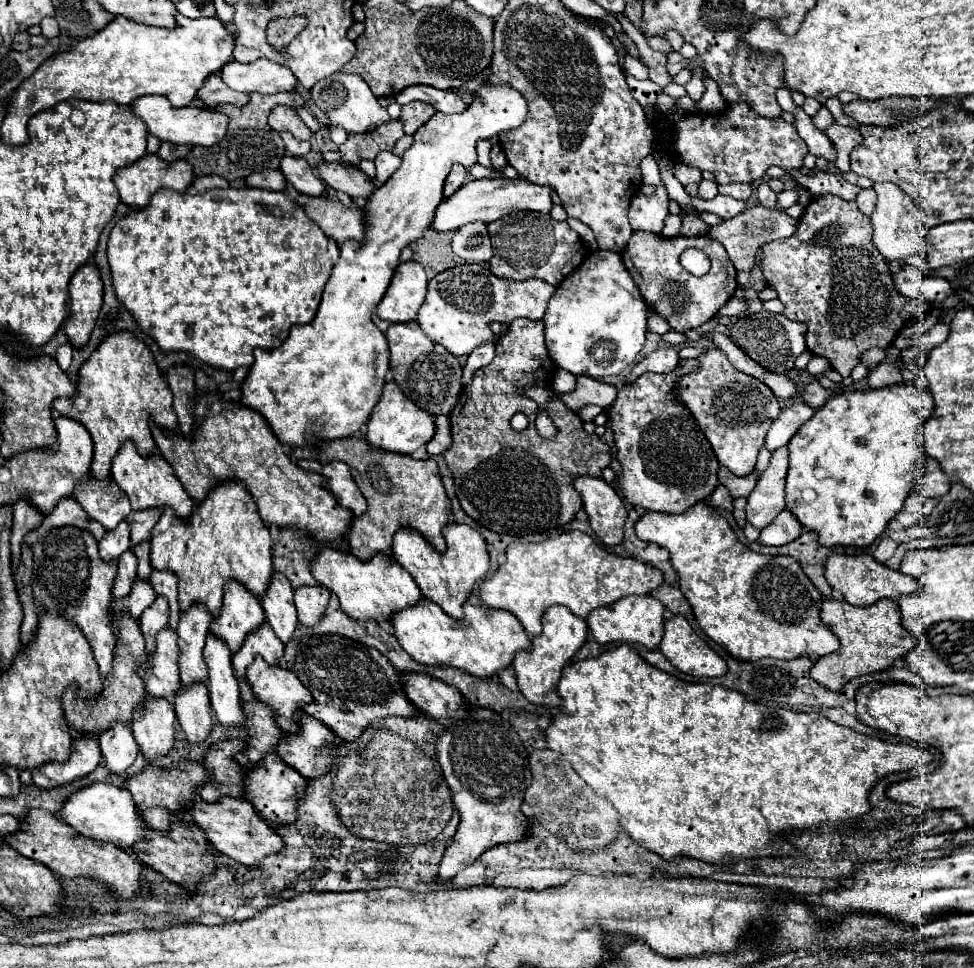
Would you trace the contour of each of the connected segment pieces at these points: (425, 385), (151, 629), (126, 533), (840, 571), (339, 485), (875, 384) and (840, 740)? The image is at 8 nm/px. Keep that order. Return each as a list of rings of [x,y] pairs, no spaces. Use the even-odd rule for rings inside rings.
[[[418,322],[392,324],[386,332],[390,344],[390,372],[402,392],[422,410],[438,416],[450,414],[462,390],[462,368],[456,356],[440,344],[434,344],[418,326]]]
[[[158,596],[150,608],[144,610],[140,618],[140,628],[144,632],[148,654],[156,652],[156,634],[168,626],[168,602],[166,598]]]
[[[122,522],[112,532],[106,532],[106,536],[102,538],[100,556],[102,560],[118,560],[128,548],[130,548],[130,528],[126,522]]]
[[[830,554],[830,558],[824,564],[826,568],[826,580],[832,588],[840,590],[844,600],[852,606],[870,606],[878,602],[880,598],[892,598],[898,600],[900,596],[914,594],[920,584],[916,584],[914,578],[904,576],[898,570],[892,570],[880,562],[876,562],[870,554],[858,554],[858,556],[844,556],[844,554]]]
[[[300,460],[298,462],[304,470],[310,470],[310,472],[316,472],[316,474],[322,474],[328,478],[330,482],[330,490],[334,492],[334,496],[338,498],[338,502],[352,510],[354,516],[360,516],[366,512],[366,500],[364,496],[358,492],[358,486],[352,478],[352,472],[348,468],[348,464],[344,462],[330,462],[330,464],[320,464],[316,460]]]
[[[896,346],[888,348],[888,358],[884,362],[880,362],[874,370],[870,370],[868,374],[868,384],[872,388],[886,388],[892,384],[902,384],[902,376],[894,364],[894,360],[900,356],[900,350]]]
[[[622,644],[614,650],[608,650],[598,658],[586,658],[586,660],[568,664],[562,670],[562,682],[558,684],[558,694],[562,696],[564,704],[562,704],[562,712],[554,718],[554,722],[546,730],[548,748],[564,754],[564,758],[584,778],[584,782],[596,794],[600,794],[608,802],[612,802],[612,806],[620,812],[622,828],[634,838],[634,842],[638,842],[640,846],[656,852],[664,860],[674,860],[674,856],[690,856],[690,858],[698,858],[698,860],[704,860],[704,862],[726,864],[730,860],[746,860],[746,858],[794,856],[800,850],[784,839],[784,833],[788,828],[812,828],[812,826],[818,826],[822,822],[830,822],[830,824],[838,826],[838,824],[848,822],[850,818],[858,818],[858,816],[872,810],[868,794],[878,780],[882,780],[888,774],[896,774],[896,772],[918,768],[918,766],[926,766],[934,758],[930,752],[926,752],[922,748],[914,748],[914,746],[906,746],[906,744],[886,744],[878,738],[858,734],[850,728],[844,728],[844,726],[838,726],[838,724],[830,722],[828,718],[824,718],[816,712],[798,714],[798,712],[786,710],[786,708],[772,710],[772,708],[766,708],[762,704],[748,702],[740,692],[724,688],[724,686],[682,682],[676,676],[670,676],[670,674],[650,666],[648,662],[644,662],[626,644]]]

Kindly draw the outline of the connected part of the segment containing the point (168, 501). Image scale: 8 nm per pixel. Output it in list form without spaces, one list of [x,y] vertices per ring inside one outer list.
[[[130,440],[120,448],[116,458],[112,460],[112,478],[118,484],[118,488],[122,492],[126,492],[126,496],[130,498],[132,510],[172,508],[174,514],[182,520],[188,520],[192,510],[194,510],[194,500],[186,494],[182,484],[176,480],[170,464],[158,454],[152,454],[148,458],[138,456],[138,452]]]

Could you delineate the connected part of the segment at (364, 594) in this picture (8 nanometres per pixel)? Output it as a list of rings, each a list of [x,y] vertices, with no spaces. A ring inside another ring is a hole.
[[[324,548],[314,558],[310,570],[322,586],[326,586],[338,596],[340,606],[344,608],[344,612],[348,612],[348,616],[352,616],[352,620],[392,620],[396,610],[416,606],[424,598],[412,576],[404,568],[400,568],[396,560],[384,556],[376,556],[368,562],[362,562],[352,554]]]

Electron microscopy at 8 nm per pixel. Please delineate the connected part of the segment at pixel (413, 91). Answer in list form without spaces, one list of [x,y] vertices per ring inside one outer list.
[[[408,86],[396,96],[396,102],[402,106],[408,102],[414,102],[414,100],[428,102],[438,112],[444,112],[444,114],[456,114],[456,112],[466,110],[466,102],[458,94],[446,92],[446,90],[436,90],[432,86]]]

